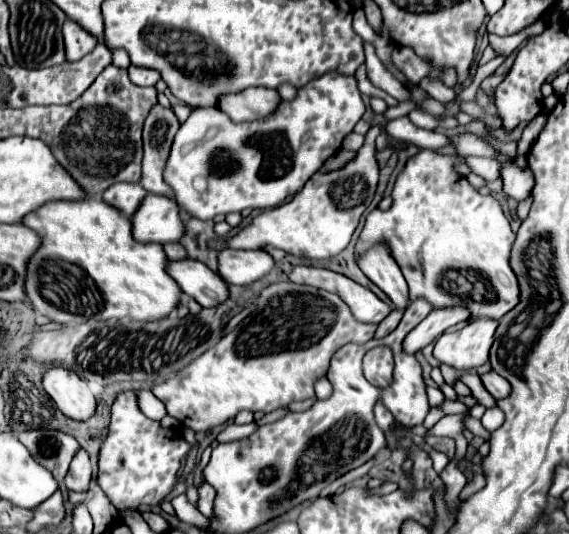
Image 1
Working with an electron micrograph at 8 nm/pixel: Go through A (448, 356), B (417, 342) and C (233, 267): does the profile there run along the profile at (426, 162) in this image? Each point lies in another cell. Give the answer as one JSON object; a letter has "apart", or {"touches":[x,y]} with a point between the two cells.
{"A":{"touches":[488,318]},"B":{"touches":[455,305]},"C":"apart"}

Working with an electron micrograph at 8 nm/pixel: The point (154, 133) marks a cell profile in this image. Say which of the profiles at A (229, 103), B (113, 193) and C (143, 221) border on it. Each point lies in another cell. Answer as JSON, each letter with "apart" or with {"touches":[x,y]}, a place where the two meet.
{"A":"apart","B":{"touches":[142,187]},"C":{"touches":[160,195]}}

